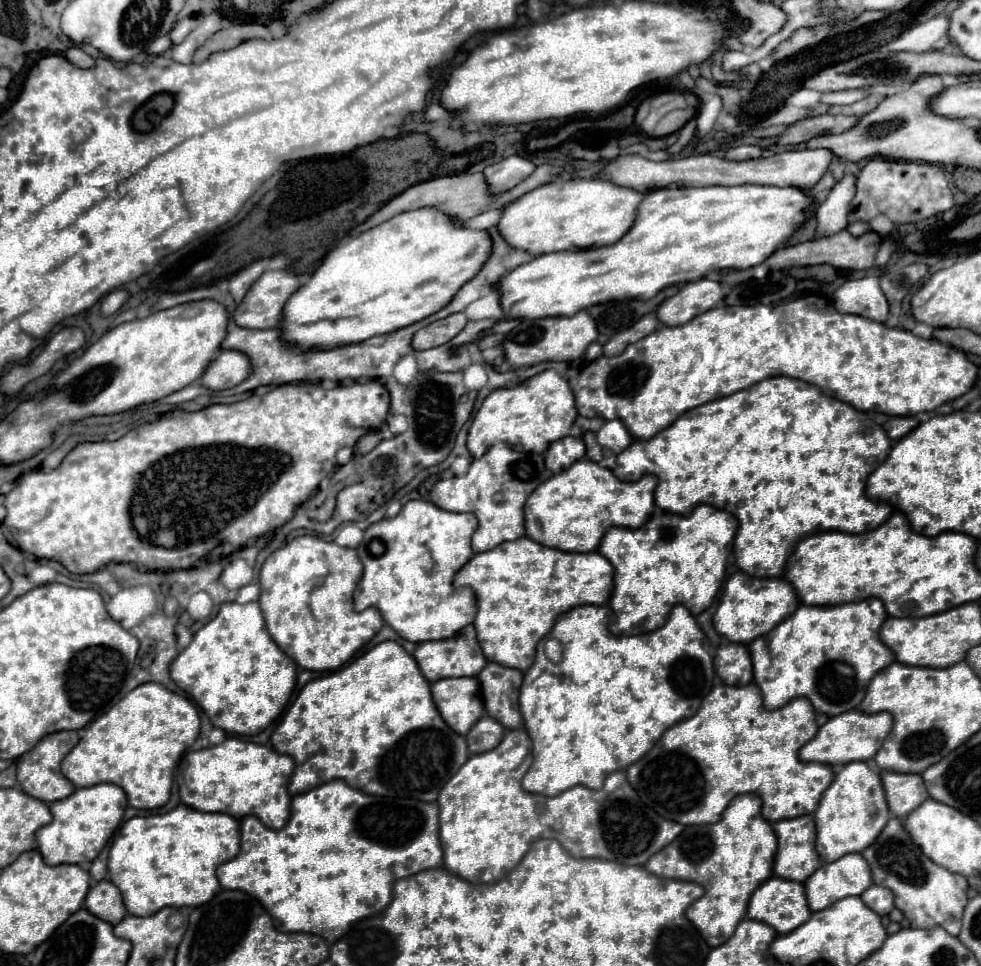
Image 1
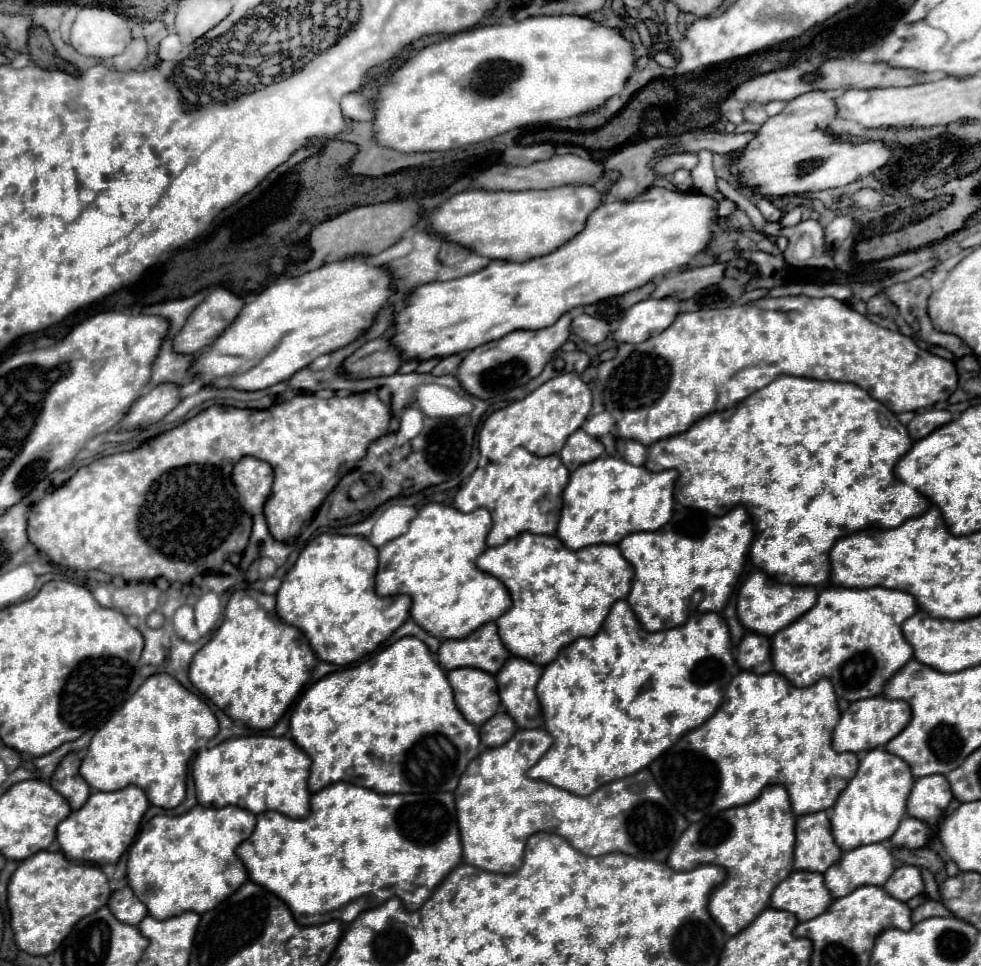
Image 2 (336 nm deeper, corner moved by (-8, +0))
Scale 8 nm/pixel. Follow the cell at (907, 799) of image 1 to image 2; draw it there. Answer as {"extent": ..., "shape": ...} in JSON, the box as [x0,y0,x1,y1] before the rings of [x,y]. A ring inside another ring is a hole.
{"extent":[908,774,952,822],"shape":[[[932,774],[922,776],[914,782],[914,788],[908,798],[908,816],[920,818],[922,822],[940,822],[944,808],[952,800],[952,790],[946,776]]]}

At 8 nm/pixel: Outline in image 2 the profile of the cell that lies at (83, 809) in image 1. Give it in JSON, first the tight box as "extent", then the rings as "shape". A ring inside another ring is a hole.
{"extent":[58,786,150,866],"shape":[[[126,786],[116,792],[92,792],[88,802],[72,812],[58,826],[58,842],[68,860],[92,862],[98,866],[116,864],[120,856],[130,848],[138,834],[142,816],[146,814],[150,802],[138,786]]]}

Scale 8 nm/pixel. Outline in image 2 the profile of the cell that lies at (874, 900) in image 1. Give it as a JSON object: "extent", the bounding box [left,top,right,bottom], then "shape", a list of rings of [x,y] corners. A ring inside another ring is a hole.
{"extent":[884,864,924,902],"shape":[[[908,864],[896,868],[894,874],[888,878],[888,882],[884,884],[884,890],[902,902],[910,900],[912,896],[916,896],[924,890],[920,870],[916,866],[908,866]]]}

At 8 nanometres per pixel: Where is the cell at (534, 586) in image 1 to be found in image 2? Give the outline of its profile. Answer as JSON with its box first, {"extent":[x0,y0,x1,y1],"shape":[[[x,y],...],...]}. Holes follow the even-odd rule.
{"extent":[478,532,632,666],"shape":[[[524,532],[502,546],[488,548],[478,558],[478,568],[504,582],[504,586],[512,596],[514,602],[512,608],[496,620],[498,634],[504,646],[514,656],[530,660],[540,666],[552,662],[558,656],[558,652],[564,646],[572,644],[576,638],[598,634],[612,604],[616,600],[626,598],[632,588],[632,564],[620,554],[618,546],[600,544],[600,546],[586,546],[580,550],[568,550],[556,536],[538,536],[532,532]]]}

